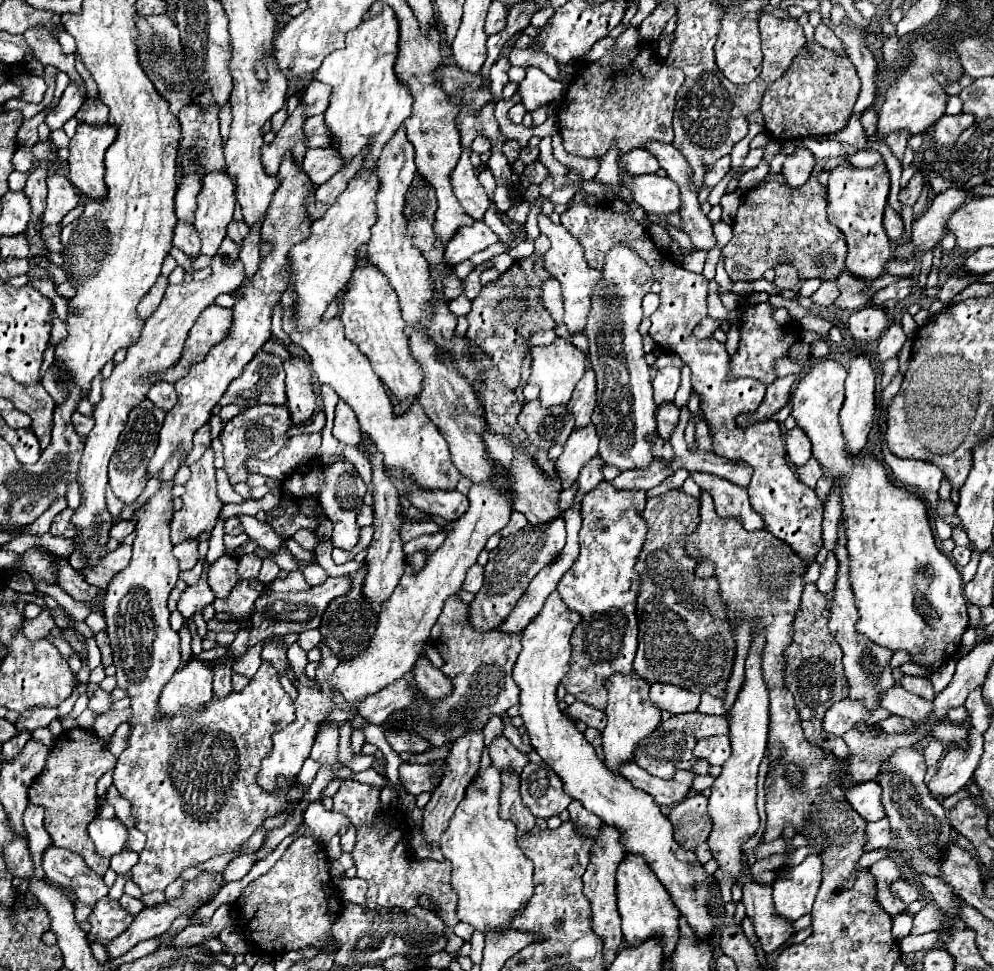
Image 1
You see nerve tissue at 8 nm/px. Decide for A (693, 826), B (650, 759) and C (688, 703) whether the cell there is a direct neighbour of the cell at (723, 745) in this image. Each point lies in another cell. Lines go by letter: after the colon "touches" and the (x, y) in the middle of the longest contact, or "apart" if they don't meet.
A: apart
B: touches (694, 748)
C: apart

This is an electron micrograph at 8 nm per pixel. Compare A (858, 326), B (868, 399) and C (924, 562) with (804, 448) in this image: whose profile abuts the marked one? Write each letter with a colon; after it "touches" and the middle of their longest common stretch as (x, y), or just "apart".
A: apart
B: apart
C: touches (808, 438)

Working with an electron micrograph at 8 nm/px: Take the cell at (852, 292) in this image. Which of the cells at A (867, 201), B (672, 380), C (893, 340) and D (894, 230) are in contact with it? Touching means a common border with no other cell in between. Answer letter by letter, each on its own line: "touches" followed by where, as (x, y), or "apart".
A: touches (856, 277)
B: apart
C: apart
D: apart

